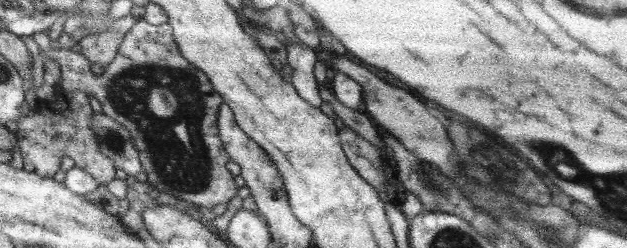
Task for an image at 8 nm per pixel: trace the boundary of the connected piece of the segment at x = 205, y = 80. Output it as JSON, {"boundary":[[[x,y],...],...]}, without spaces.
{"boundary":[[[142,18],[123,40],[117,59],[99,76],[93,74],[92,62],[81,53],[73,49],[53,50],[51,38],[43,31],[36,32],[34,39],[45,52],[47,59],[61,64],[63,80],[59,85],[62,89],[67,92],[85,90],[94,95],[101,102],[104,113],[125,124],[129,128],[128,132],[133,132],[149,181],[161,192],[170,194],[173,202],[185,200],[201,208],[212,209],[219,204],[227,204],[237,194],[239,188],[233,182],[233,174],[229,174],[225,168],[225,164],[229,162],[229,153],[219,136],[219,107],[225,101],[220,92],[217,92],[207,72],[203,72],[197,64],[183,57],[175,39],[173,25],[153,25]]]}

